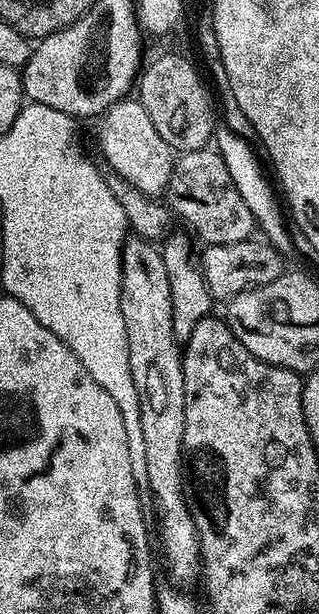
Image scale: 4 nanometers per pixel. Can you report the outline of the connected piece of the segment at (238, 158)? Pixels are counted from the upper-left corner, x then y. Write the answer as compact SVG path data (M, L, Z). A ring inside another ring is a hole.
M224 124L214 131L213 142L217 153L224 160L227 172L231 175L231 180L239 188L239 194L242 199L246 201L247 208L251 211L256 227L260 230L260 233L262 230L262 237L281 254L282 258L292 260L297 254L297 246L285 224L284 211L282 210L281 212L275 198L275 196L277 197L276 191L274 190L273 192L261 170L258 155L254 153L248 142L245 142L237 133L231 132L228 126Z

